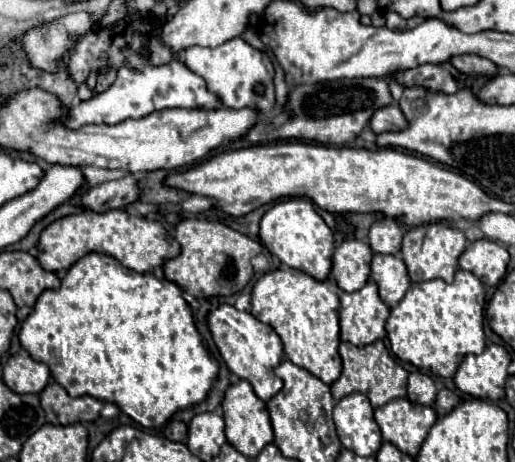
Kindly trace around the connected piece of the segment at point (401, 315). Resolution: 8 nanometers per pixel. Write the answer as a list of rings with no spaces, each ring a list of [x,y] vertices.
[[[459,269],[453,283],[445,283],[441,279],[411,283],[405,297],[391,309],[385,323],[391,351],[401,361],[413,363],[427,373],[453,377],[465,355],[481,353],[485,349],[483,307],[483,283],[471,271]]]

